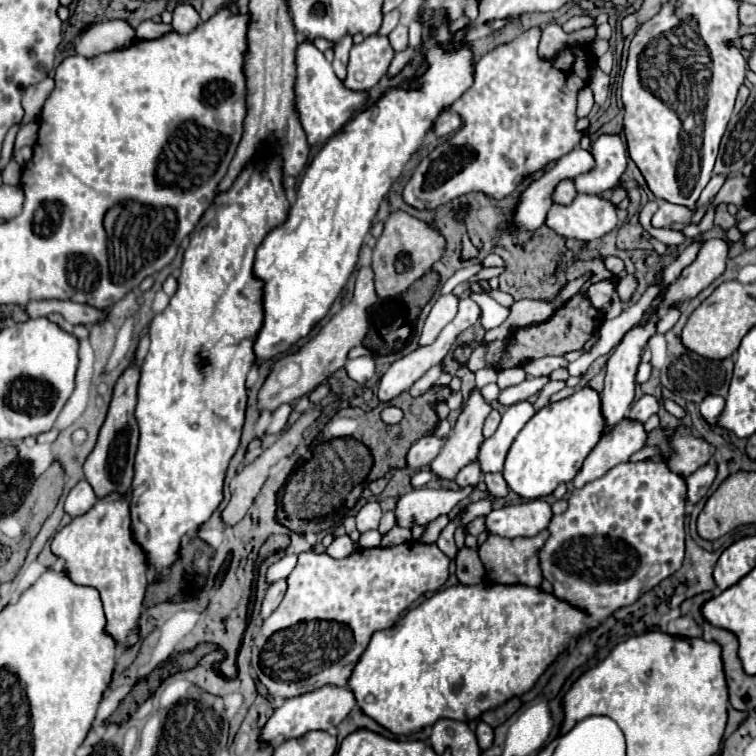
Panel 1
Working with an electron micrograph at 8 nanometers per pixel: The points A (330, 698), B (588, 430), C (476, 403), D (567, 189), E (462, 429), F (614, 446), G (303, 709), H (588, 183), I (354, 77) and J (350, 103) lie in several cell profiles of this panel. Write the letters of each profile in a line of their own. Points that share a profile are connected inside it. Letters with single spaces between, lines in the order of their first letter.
A G
B
C E
D
F
H
I
J

